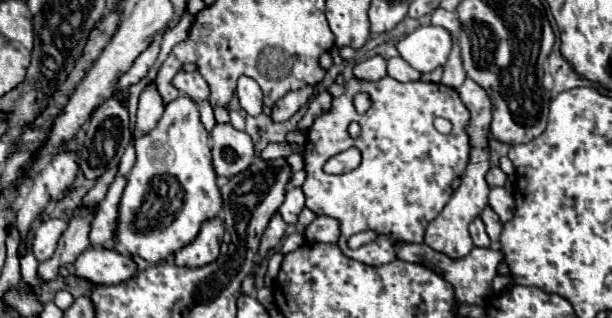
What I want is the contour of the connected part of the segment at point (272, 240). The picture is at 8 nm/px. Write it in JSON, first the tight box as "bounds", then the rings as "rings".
{"bounds":[258,212,288,262],"rings":[[[276,212],[276,214],[270,218],[270,224],[268,224],[268,228],[266,228],[264,234],[262,234],[262,242],[260,242],[260,250],[258,250],[258,262],[268,254],[268,250],[272,250],[274,246],[278,246],[278,242],[280,242],[282,236],[286,234],[286,228],[288,228],[288,224],[286,224],[284,218],[280,216],[280,212]]]}

